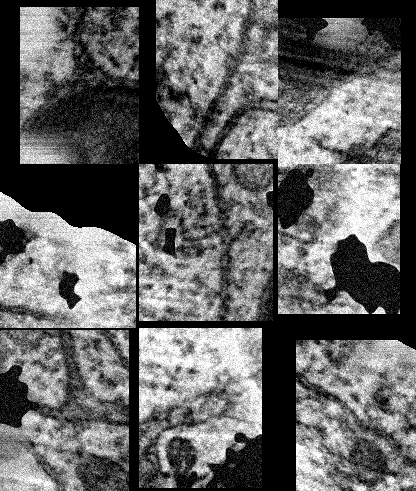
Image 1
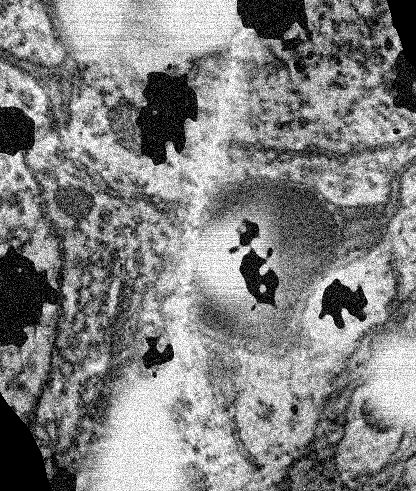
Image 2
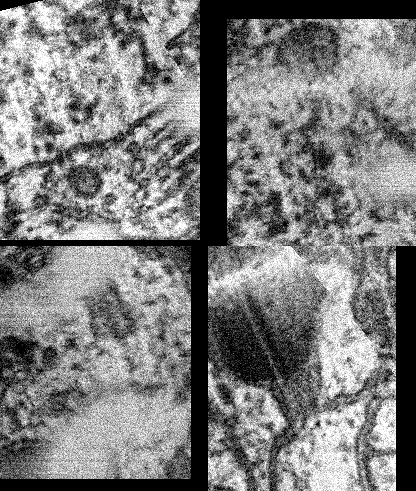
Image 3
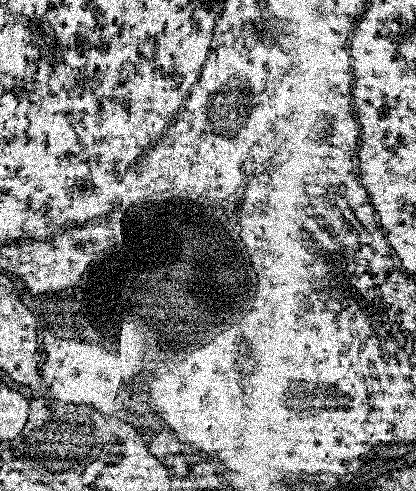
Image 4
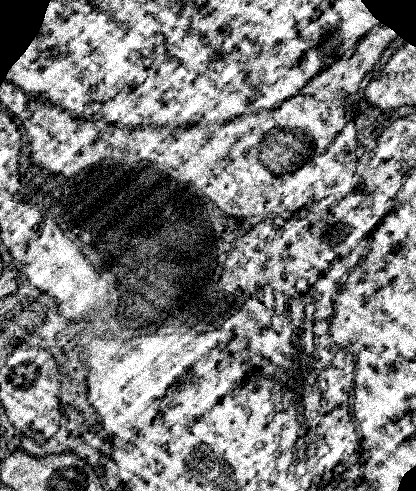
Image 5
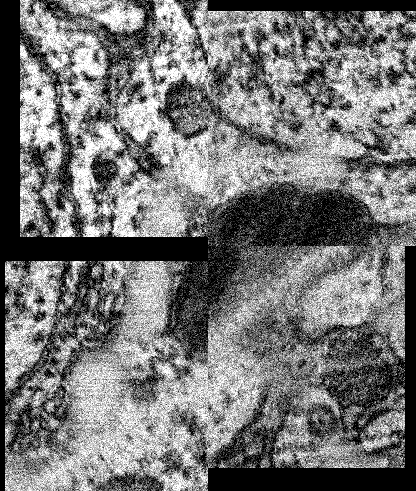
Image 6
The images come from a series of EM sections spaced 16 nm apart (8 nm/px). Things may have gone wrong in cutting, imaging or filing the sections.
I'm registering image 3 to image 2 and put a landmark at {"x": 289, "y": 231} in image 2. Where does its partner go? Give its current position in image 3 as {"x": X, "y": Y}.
{"x": 262, "y": 341}

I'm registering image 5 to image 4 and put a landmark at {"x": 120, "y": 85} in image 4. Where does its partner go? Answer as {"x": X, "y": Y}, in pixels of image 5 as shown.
{"x": 218, "y": 31}

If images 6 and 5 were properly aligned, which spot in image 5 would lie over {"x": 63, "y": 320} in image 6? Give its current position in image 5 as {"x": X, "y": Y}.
{"x": 349, "y": 358}

